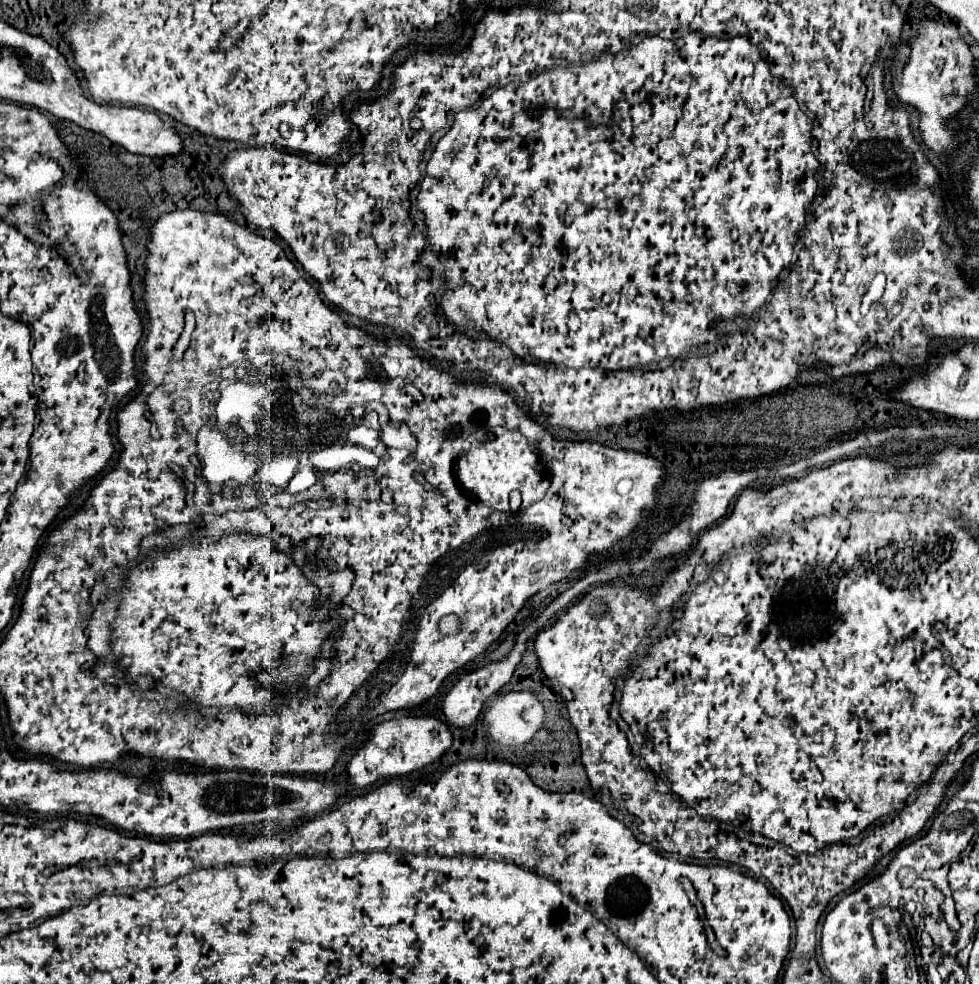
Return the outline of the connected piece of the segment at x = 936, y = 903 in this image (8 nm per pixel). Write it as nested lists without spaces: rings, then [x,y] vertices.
[[[930,880],[915,881],[914,887],[923,887],[924,886],[924,896],[923,901],[926,905],[926,910],[923,916],[923,919],[926,915],[933,915],[935,918],[941,918],[942,914],[940,911],[940,904],[942,904],[944,900],[944,895],[940,892]]]

